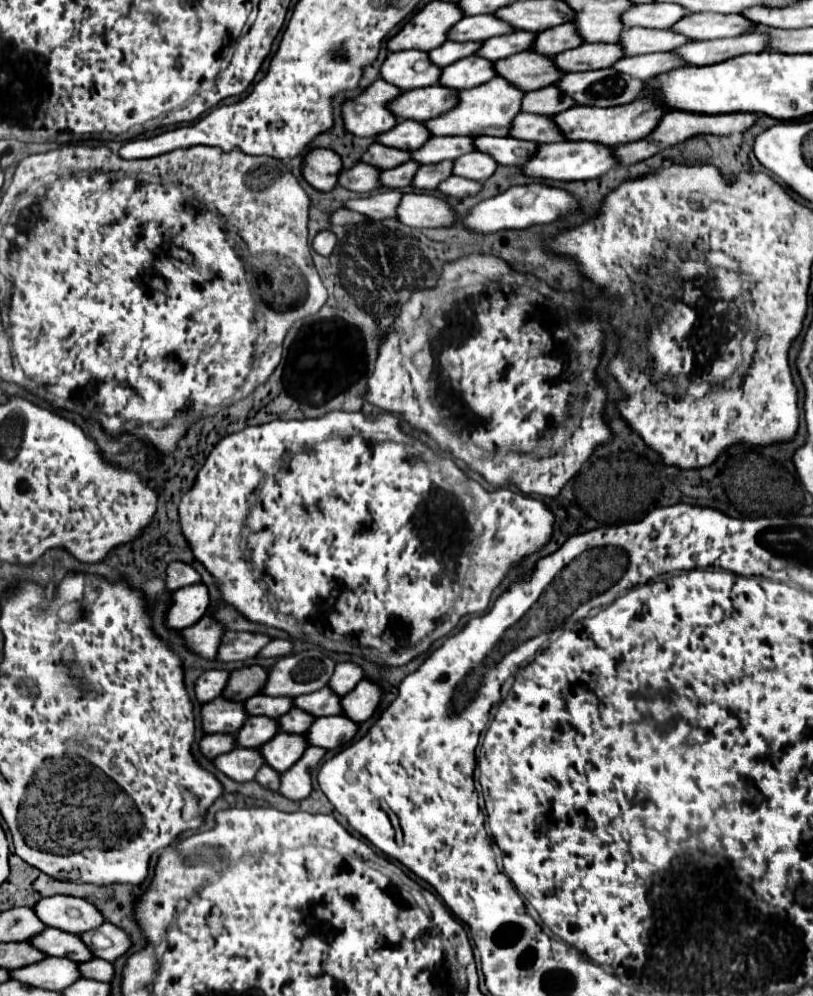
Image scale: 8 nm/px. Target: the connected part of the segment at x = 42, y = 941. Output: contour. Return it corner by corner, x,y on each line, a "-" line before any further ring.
45,927
41,933
33,935
33,939
29,939
29,943
49,957
67,957
75,963
93,959
93,955
89,955
89,949
85,947
85,943
81,943
81,939
77,935
65,933
61,929

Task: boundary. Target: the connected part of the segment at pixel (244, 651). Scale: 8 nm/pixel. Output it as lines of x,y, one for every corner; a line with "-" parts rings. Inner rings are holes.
227,631
221,637
221,645
217,651
217,661
231,663
231,661
245,661
257,655
257,651
271,641
267,635
253,635
253,633
233,633

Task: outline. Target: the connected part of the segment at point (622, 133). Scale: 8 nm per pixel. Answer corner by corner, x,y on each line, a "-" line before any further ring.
635,99
633,103
627,103
621,107
609,107
609,109
571,107
567,111
553,115
553,123
559,127
559,131
567,141
593,141
605,147
615,147
615,145
631,143
649,135
649,131
653,131
653,125
657,125
657,119
661,119
663,113
665,109
657,107
653,99

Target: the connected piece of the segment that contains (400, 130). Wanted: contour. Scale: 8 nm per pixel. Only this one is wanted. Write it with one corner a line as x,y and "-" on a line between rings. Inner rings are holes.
399,121
397,127
381,133
375,137
375,143
381,143
385,147
395,147
403,151
415,151
429,139
431,135
425,131
425,127
417,121

